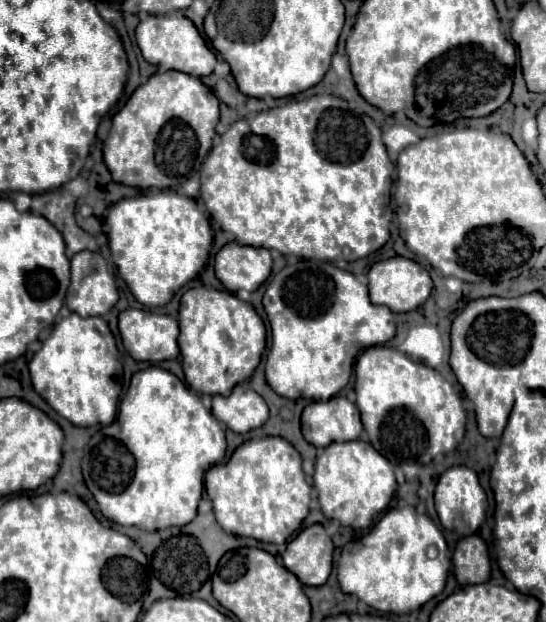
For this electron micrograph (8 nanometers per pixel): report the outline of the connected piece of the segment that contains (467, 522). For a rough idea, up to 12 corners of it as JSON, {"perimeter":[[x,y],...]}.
{"perimeter":[[453,466],[435,488],[443,528],[477,533],[487,496],[477,472]]}

